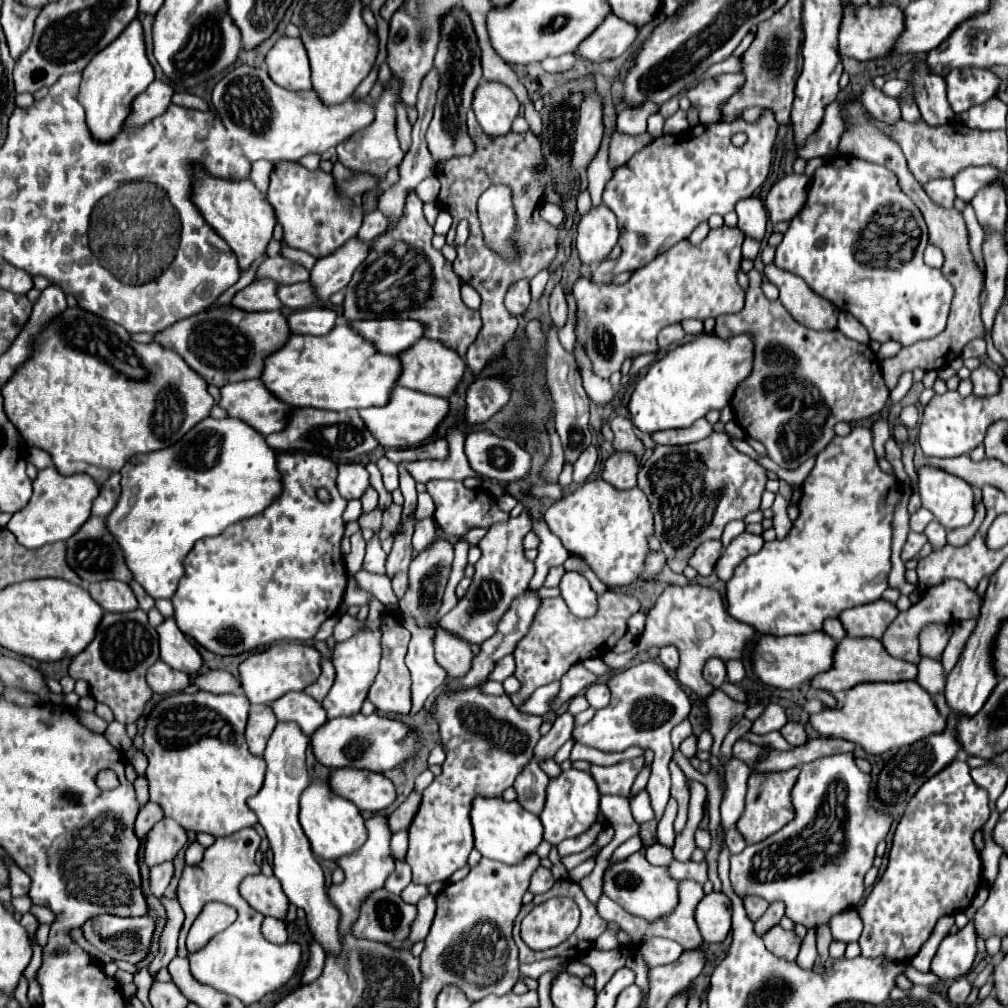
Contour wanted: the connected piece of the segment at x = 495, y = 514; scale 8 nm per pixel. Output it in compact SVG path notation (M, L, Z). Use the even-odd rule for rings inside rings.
M430 480L426 484L426 488L428 488L428 494L432 496L432 500L436 504L436 520L446 534L460 536L460 534L466 534L474 526L490 528L496 522L508 520L508 514L502 512L498 508L496 500L488 492L484 492L482 488L480 488L480 502L474 502L478 498L476 490L470 490L462 482L456 482L456 480Z

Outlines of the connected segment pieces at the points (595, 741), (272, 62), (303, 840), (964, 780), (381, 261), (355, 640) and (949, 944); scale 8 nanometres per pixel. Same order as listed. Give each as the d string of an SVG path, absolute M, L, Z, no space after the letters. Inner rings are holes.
M654 660L636 664L618 674L612 674L608 680L608 686L612 692L610 704L598 710L596 716L588 724L576 726L572 738L580 744L598 748L602 752L622 752L630 746L640 746L642 750L650 748L654 752L651 774L646 786L650 804L654 810L654 819L651 822L640 824L638 832L642 843L649 847L656 842L657 825L664 814L666 802L670 798L671 777L668 764L674 752L672 742L670 742L670 732L676 724L688 718L692 704L686 692L682 690L682 686L678 684L678 680L670 676L670 672Z
M282 36L266 54L270 78L288 90L312 90L310 64L300 38Z
M278 722L264 750L264 760L268 764L264 786L254 798L248 800L248 806L256 812L260 824L266 830L272 850L274 876L280 880L290 904L306 912L310 934L324 948L324 952L328 956L340 956L342 952L342 940L338 932L340 912L338 908L334 908L334 904L328 898L328 892L324 888L324 872L316 862L308 838L298 822L298 802L304 788L308 786L306 748L308 748L308 736L302 734L296 722Z
M954 760L946 770L942 770L942 774L930 778L930 782L926 782L926 786L922 786L922 790L910 798L906 812L894 832L892 850L888 854L888 868L880 882L874 884L868 898L856 908L864 924L864 930L858 938L862 956L884 956L894 962L906 962L918 954L940 916L958 914L972 904L972 898L982 884L982 858L974 846L974 834L986 824L988 816L988 794L974 784L970 768L964 760Z
M414 190L406 196L404 214L390 232L380 234L380 238L372 240L372 250L368 258L358 266L350 284L346 286L346 300L344 300L344 320L370 320L370 318L408 318L416 320L424 326L424 336L430 340L438 340L444 346L452 348L456 354L466 356L468 346L474 342L478 328L482 326L480 314L470 310L460 298L460 278L452 270L452 264L442 256L440 250L434 250L432 240L432 226L426 222L422 212L422 200L416 196Z
M378 600L370 602L370 610L368 610L368 618L366 618L366 626L362 626L352 638L344 640L344 642L336 642L334 646L334 654L332 654L332 664L336 670L336 678L334 684L330 688L330 692L326 694L326 698L322 700L322 706L328 712L328 718L338 718L338 716L352 716L358 714L362 708L362 702L368 696L368 690L378 674L378 662L382 656L382 648L380 648L380 622L384 616L384 606Z
M970 906L966 910L968 924L962 930L958 930L956 934L944 936L944 940L940 942L936 954L930 962L930 972L936 974L938 978L954 980L954 978L968 974L968 970L972 968L974 958L976 958L974 914L976 914L976 908Z

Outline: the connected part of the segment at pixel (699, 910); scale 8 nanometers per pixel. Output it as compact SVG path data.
M724 892L704 896L694 912L696 926L706 944L720 944L730 934L730 902Z

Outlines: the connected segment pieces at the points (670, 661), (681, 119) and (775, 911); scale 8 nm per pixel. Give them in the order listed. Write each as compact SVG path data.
M662 646L660 648L660 660L668 670L676 670L678 668L678 650L676 650L676 646Z
M678 110L674 116L670 116L664 124L664 134L678 134L682 130L688 130L688 122L686 122L686 112Z
M770 902L768 910L766 910L766 912L760 916L760 920L756 922L756 932L762 936L764 930L768 930L768 928L774 926L774 924L778 924L782 916L784 916L784 906L782 906L782 902Z

